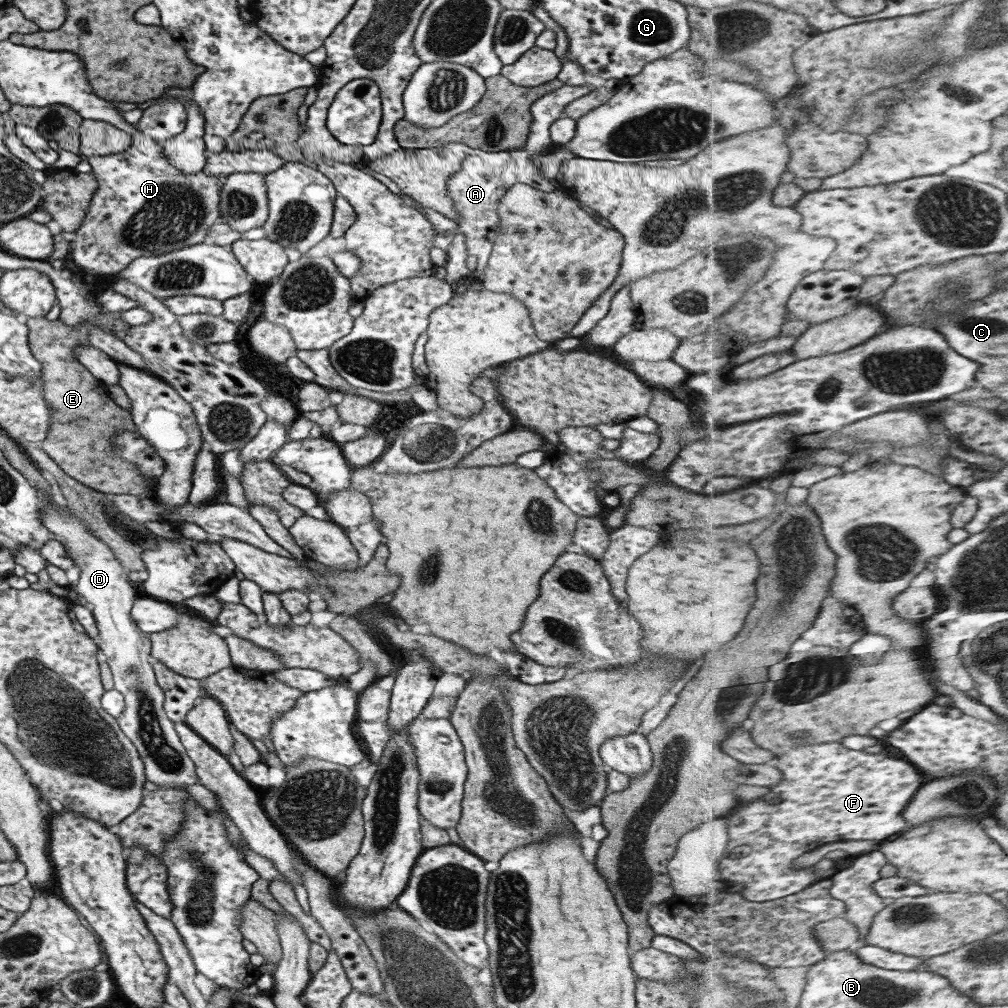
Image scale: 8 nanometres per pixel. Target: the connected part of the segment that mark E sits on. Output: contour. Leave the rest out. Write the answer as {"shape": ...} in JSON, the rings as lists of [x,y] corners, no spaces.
{"shape":[[[101,311],[88,320],[81,321],[75,329],[59,320],[45,317],[24,320],[31,354],[40,362],[42,395],[52,410],[47,437],[39,443],[40,449],[57,463],[61,470],[83,483],[87,488],[109,494],[128,494],[151,497],[153,482],[144,479],[136,464],[116,457],[109,438],[117,433],[136,432],[130,412],[115,404],[107,395],[107,386],[101,384],[74,355],[75,348],[87,340],[87,332],[96,326],[105,332],[121,337],[130,324],[121,320],[121,313]]]}

